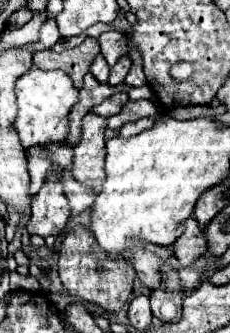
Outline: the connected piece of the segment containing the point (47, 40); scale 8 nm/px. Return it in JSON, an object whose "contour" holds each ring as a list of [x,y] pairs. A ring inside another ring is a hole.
{"contour":[[[47,18],[45,24],[41,26],[41,40],[35,42],[35,44],[31,44],[29,48],[31,48],[33,52],[37,52],[37,50],[45,50],[45,48],[49,50],[51,46],[57,44],[57,40],[61,40],[61,34],[59,34],[59,30],[57,30],[55,18]]]}

